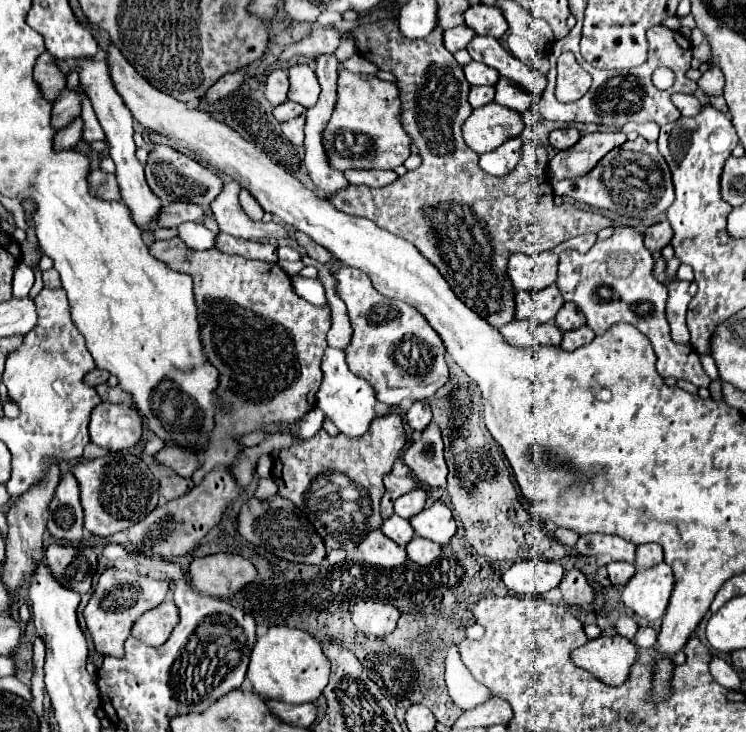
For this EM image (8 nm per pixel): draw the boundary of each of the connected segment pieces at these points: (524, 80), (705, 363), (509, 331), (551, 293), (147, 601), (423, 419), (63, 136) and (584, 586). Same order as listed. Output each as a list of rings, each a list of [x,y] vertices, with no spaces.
[[[474,37],[468,43],[468,53],[474,61],[480,61],[488,67],[494,67],[502,77],[514,81],[522,89],[530,91],[532,95],[542,95],[548,81],[542,73],[532,71],[522,61],[518,61],[510,51],[506,51],[498,39],[494,37]]]
[[[700,355],[700,363],[702,363],[702,369],[706,371],[706,375],[710,379],[720,379],[718,369],[716,369],[716,363],[714,363],[714,359],[710,355]]]
[[[510,321],[508,325],[498,329],[504,337],[504,341],[508,345],[514,345],[518,349],[528,349],[534,347],[536,341],[532,337],[532,329],[530,329],[530,321]]]
[[[550,285],[542,291],[536,291],[532,295],[534,301],[534,309],[532,309],[532,319],[536,323],[546,323],[552,321],[556,317],[556,313],[560,311],[560,307],[564,305],[564,297],[558,291],[558,285]]]
[[[106,569],[96,585],[96,591],[92,593],[86,609],[84,609],[84,619],[88,625],[88,631],[92,635],[94,647],[102,655],[114,655],[114,657],[124,657],[124,641],[130,635],[130,627],[134,621],[146,613],[148,609],[158,607],[164,597],[168,595],[170,585],[168,581],[152,579],[146,575],[140,575],[138,571],[120,571],[120,569]]]
[[[416,401],[406,413],[406,421],[408,421],[410,429],[414,429],[414,431],[424,431],[428,427],[430,419],[432,419],[432,411],[426,401]]]
[[[78,115],[78,119],[70,123],[70,127],[64,127],[56,133],[56,145],[60,149],[70,149],[82,139],[82,129],[84,129],[84,123],[82,123],[82,117]]]
[[[578,569],[568,571],[558,587],[560,587],[560,591],[564,595],[564,601],[568,605],[590,603],[594,599],[594,587],[586,581],[584,573],[580,573]]]

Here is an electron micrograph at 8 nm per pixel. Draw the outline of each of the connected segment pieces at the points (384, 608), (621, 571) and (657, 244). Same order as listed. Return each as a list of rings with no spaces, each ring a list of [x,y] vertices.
[[[360,601],[352,607],[352,621],[358,631],[384,637],[396,629],[400,611],[388,603]]]
[[[610,563],[608,565],[608,577],[612,585],[626,585],[634,573],[636,569],[632,563]]]
[[[660,221],[656,225],[650,225],[644,233],[644,245],[648,251],[660,251],[664,245],[668,245],[672,239],[672,227],[668,221]]]

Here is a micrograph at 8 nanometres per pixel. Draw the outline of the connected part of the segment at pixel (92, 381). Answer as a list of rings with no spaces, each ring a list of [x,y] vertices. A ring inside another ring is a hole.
[[[94,369],[94,371],[90,371],[90,373],[86,375],[86,383],[92,385],[92,387],[96,387],[96,385],[100,385],[100,383],[106,383],[108,377],[110,377],[108,371],[104,371],[104,369]]]

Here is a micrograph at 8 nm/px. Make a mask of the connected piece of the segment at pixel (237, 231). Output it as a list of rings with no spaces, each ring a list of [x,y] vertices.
[[[226,181],[220,195],[210,203],[210,211],[216,215],[216,223],[220,231],[230,233],[234,237],[260,241],[260,239],[280,239],[288,235],[288,229],[280,223],[264,223],[264,221],[252,221],[246,217],[244,209],[240,209],[238,201],[240,185],[236,181]]]

